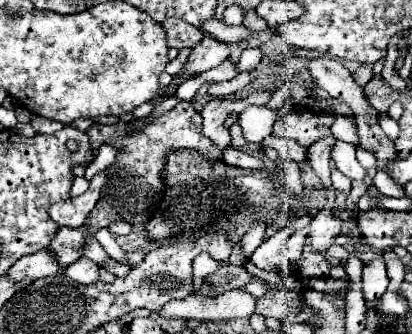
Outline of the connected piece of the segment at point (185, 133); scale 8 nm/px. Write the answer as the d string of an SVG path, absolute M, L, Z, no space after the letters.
M178 102L178 106L174 106L170 112L162 114L150 126L146 126L130 136L126 134L126 130L128 130L126 122L118 122L112 126L94 124L88 130L94 152L98 150L100 144L108 142L112 146L118 146L122 150L122 154L108 168L108 188L104 188L104 196L100 196L96 208L88 214L88 220L84 222L84 226L62 228L56 232L56 238L52 240L50 248L56 252L60 266L70 266L72 262L76 262L82 256L82 250L84 250L84 244L88 242L88 238L92 238L96 234L96 230L108 228L116 220L126 220L136 228L144 228L154 204L160 198L160 192L162 192L160 170L164 168L166 156L170 152L178 150L178 148L190 148L196 144L196 150L204 152L204 156L208 156L210 160L222 158L222 152L216 148L216 144L202 134L202 116L198 112L194 112L192 102Z

